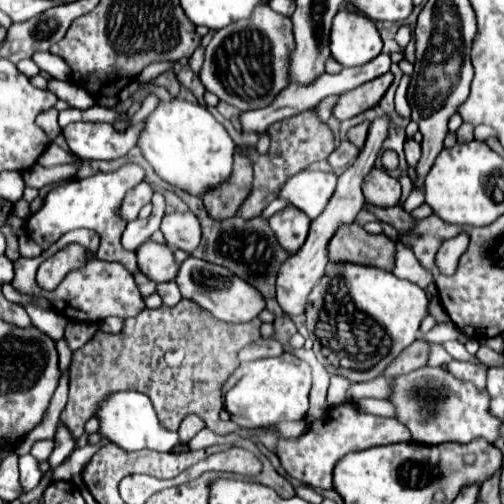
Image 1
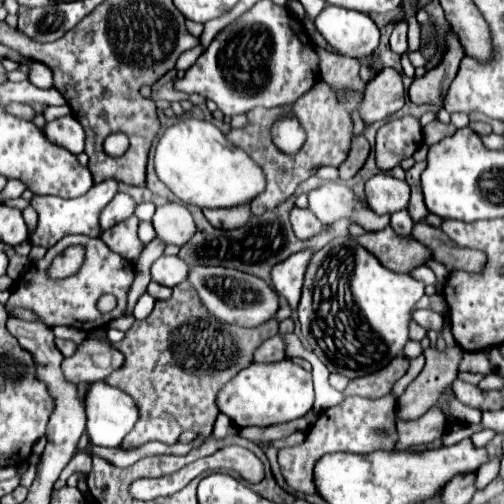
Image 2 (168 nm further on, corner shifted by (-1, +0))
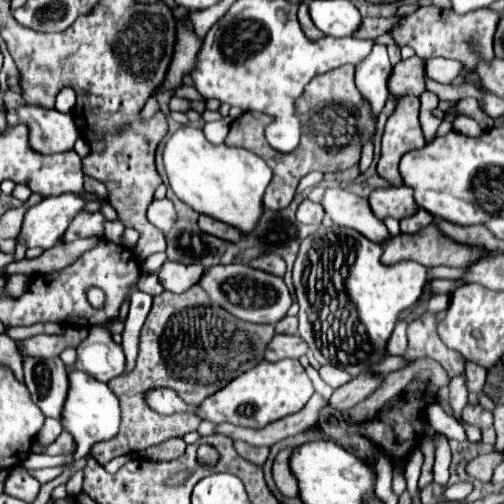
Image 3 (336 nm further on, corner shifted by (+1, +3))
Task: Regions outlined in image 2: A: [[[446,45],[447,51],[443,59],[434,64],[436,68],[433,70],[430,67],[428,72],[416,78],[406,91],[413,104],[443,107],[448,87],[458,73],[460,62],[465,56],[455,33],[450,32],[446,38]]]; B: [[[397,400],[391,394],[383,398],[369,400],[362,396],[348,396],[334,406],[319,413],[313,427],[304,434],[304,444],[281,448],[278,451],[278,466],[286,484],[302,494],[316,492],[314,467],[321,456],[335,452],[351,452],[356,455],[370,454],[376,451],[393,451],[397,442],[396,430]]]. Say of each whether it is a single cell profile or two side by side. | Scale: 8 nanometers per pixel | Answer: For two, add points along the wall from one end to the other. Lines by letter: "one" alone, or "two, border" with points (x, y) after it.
A: one
B: one

